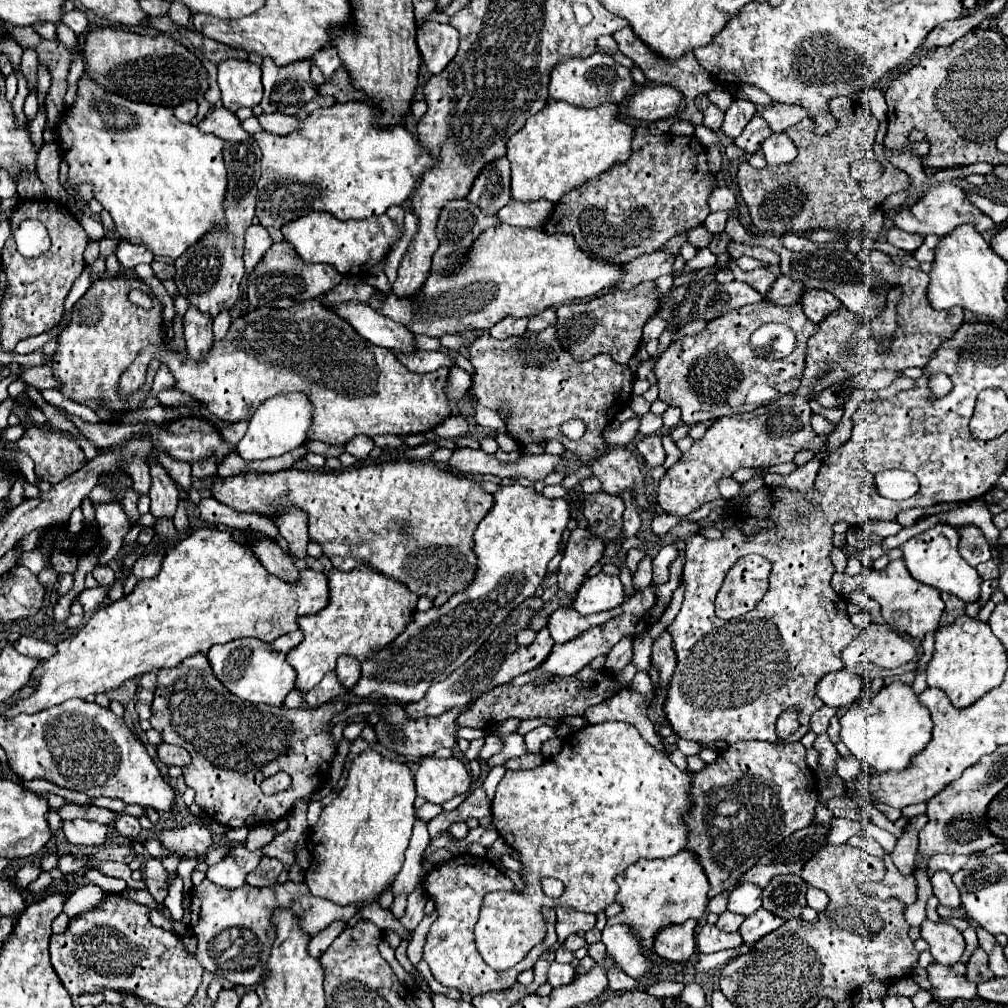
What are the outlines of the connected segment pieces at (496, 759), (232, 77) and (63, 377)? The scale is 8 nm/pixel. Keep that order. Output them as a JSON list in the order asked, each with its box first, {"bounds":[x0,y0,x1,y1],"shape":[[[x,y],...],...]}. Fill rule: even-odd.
[{"bounds":[487,733,526,768],"shape":[[[511,733],[508,736],[503,736],[502,749],[487,761],[487,765],[489,768],[501,766],[508,760],[520,757],[526,753],[524,736],[518,733]]]},{"bounds":[219,60,263,112],"shape":[[[223,60],[219,64],[221,102],[227,110],[237,112],[243,106],[257,106],[263,96],[261,68],[251,62]]]},{"bounds":[49,272,163,410],"shape":[[[123,272],[117,278],[101,278],[93,282],[83,298],[77,300],[69,326],[57,338],[57,352],[49,366],[59,380],[59,392],[91,410],[137,410],[152,387],[160,362],[153,360],[147,369],[145,384],[131,396],[117,396],[117,378],[135,360],[141,348],[163,344],[161,332],[161,304],[153,300],[151,310],[133,306],[127,300],[131,288],[139,288],[141,280],[133,272]]]}]

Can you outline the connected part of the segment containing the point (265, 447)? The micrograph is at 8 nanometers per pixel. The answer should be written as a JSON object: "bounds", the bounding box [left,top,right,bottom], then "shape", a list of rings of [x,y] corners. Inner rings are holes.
{"bounds":[237,392,311,460],"shape":[[[291,392],[291,394],[279,394],[275,398],[269,398],[263,402],[255,414],[249,420],[249,428],[241,442],[237,444],[239,456],[245,460],[263,460],[271,456],[281,456],[285,452],[291,452],[305,444],[307,430],[311,426],[311,398],[303,392]]]}

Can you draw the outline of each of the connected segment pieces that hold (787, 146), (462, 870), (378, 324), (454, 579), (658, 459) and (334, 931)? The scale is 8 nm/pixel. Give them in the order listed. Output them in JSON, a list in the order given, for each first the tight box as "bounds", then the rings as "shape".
[{"bounds":[763,132,797,164],"shape":[[[773,132],[763,142],[763,152],[767,164],[785,164],[797,156],[797,146],[785,132]]]},{"bounds":[423,854,557,996],"shape":[[[461,854],[461,856],[455,856],[451,860],[447,860],[445,864],[435,866],[431,870],[431,874],[425,878],[425,890],[427,890],[427,894],[431,894],[435,898],[439,918],[431,924],[431,930],[427,934],[427,942],[425,942],[425,948],[423,948],[423,960],[429,964],[431,974],[437,982],[441,982],[443,986],[449,986],[449,988],[457,988],[461,994],[477,996],[477,994],[485,994],[485,992],[491,992],[491,990],[511,988],[517,982],[517,976],[523,970],[533,968],[537,958],[557,942],[555,910],[543,908],[541,914],[543,914],[545,924],[547,924],[547,934],[535,948],[531,948],[531,952],[523,958],[523,962],[515,964],[513,968],[509,968],[505,972],[497,972],[497,970],[493,970],[485,964],[481,954],[477,952],[475,940],[473,940],[473,926],[479,918],[481,900],[487,892],[493,892],[493,890],[511,892],[513,882],[483,858],[477,858],[477,856],[471,856],[471,854]]]},{"bounds":[331,302,413,352],"shape":[[[341,302],[331,306],[339,318],[343,318],[357,334],[361,334],[365,340],[373,342],[375,346],[389,348],[389,350],[401,350],[401,352],[413,352],[413,338],[411,332],[405,326],[399,326],[399,322],[393,322],[387,316],[377,314],[375,308],[367,306],[365,302]]]},{"bounds":[211,462,495,598],"shape":[[[387,462],[387,464],[381,464],[381,466],[355,466],[355,468],[347,468],[343,472],[325,472],[325,470],[297,470],[297,468],[287,468],[287,470],[279,470],[275,474],[237,474],[237,476],[231,476],[231,478],[219,478],[215,482],[215,486],[211,488],[213,490],[213,498],[217,498],[219,502],[231,506],[233,510],[237,512],[257,512],[257,514],[263,514],[267,518],[271,518],[277,510],[281,508],[287,508],[287,506],[299,506],[303,508],[307,514],[309,514],[309,536],[311,540],[319,542],[323,552],[329,556],[329,560],[333,562],[333,566],[341,572],[349,572],[353,570],[355,566],[369,566],[369,568],[375,568],[379,574],[383,576],[389,576],[393,580],[399,580],[403,586],[407,586],[413,594],[417,596],[427,596],[427,598],[437,598],[439,592],[445,592],[447,596],[451,594],[457,594],[461,590],[465,590],[473,580],[475,580],[475,570],[477,570],[477,558],[473,554],[473,532],[475,532],[475,526],[481,522],[483,514],[487,514],[487,510],[491,510],[491,506],[495,506],[495,500],[493,500],[493,494],[485,492],[477,482],[469,480],[469,478],[457,478],[455,474],[447,472],[447,470],[441,470],[437,468],[433,462]]]},{"bounds":[637,434,665,466],"shape":[[[659,434],[643,436],[637,442],[637,450],[639,450],[639,454],[645,458],[645,462],[649,466],[657,466],[657,464],[665,462],[665,450],[661,446],[661,436]]]},{"bounds":[309,922,347,956],"shape":[[[333,922],[329,928],[319,932],[317,936],[313,936],[311,944],[309,944],[309,952],[313,952],[313,956],[321,956],[329,948],[329,944],[343,932],[345,926],[347,926],[345,922]]]}]

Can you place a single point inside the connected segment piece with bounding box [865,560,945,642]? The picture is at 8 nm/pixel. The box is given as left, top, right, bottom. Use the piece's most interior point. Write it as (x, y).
(914, 608)

